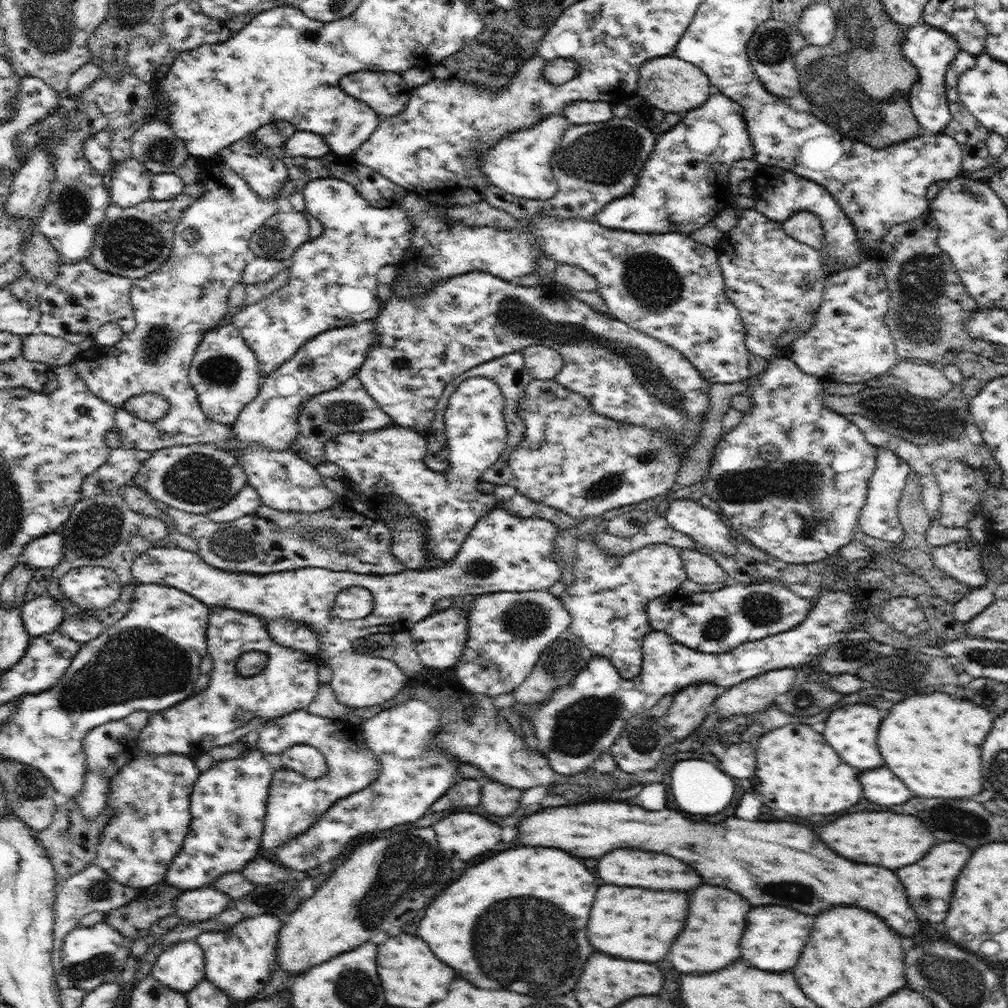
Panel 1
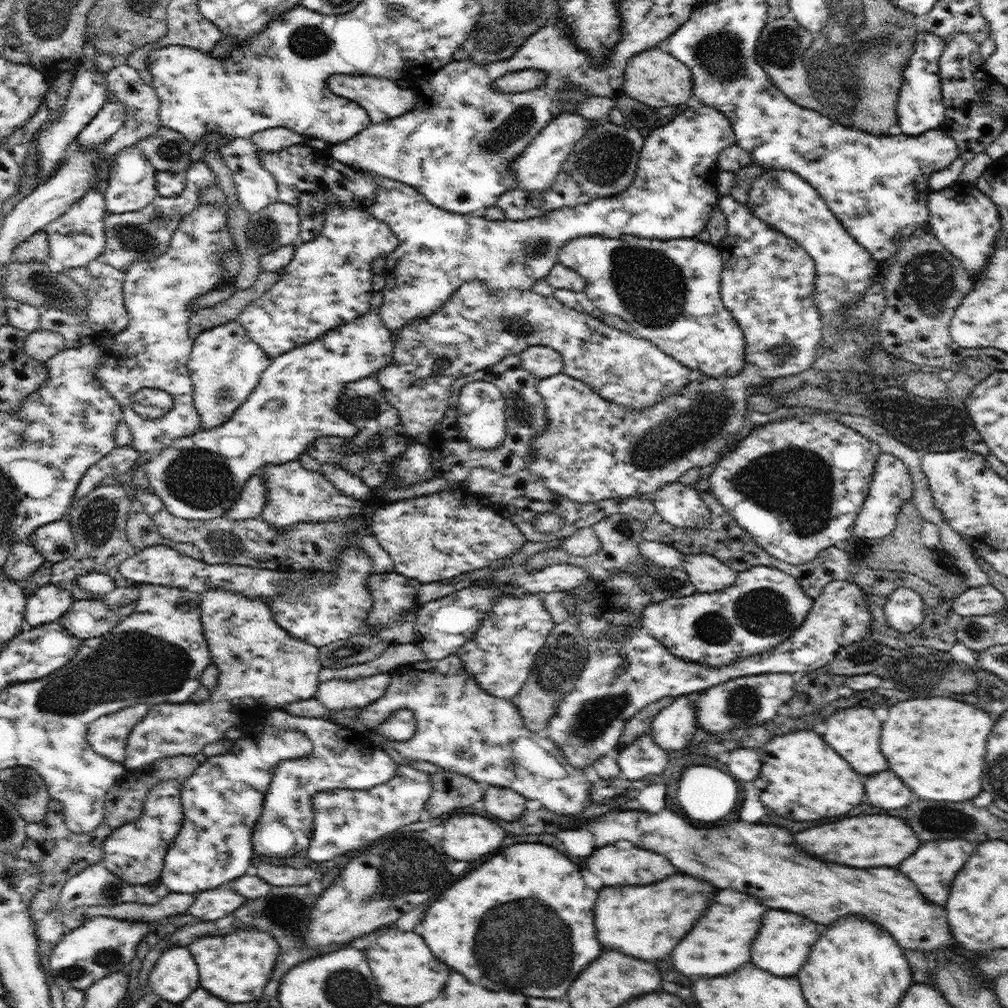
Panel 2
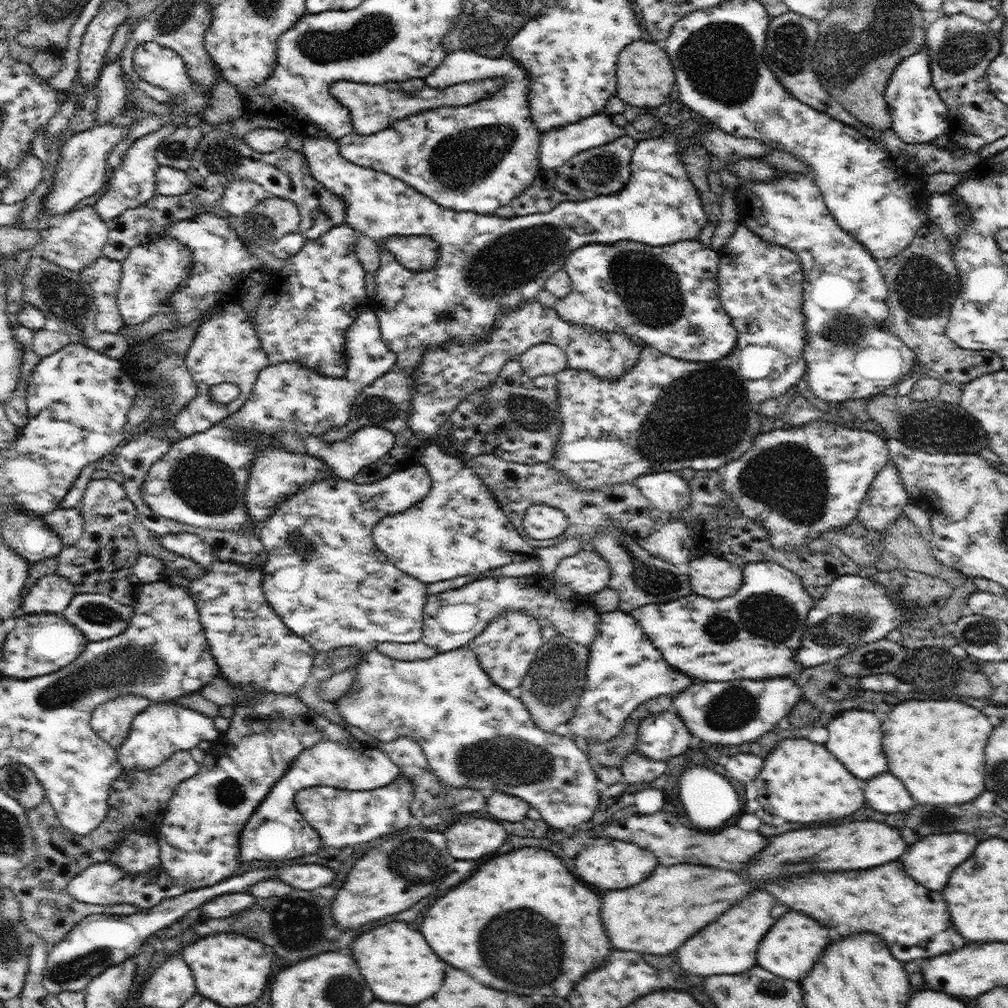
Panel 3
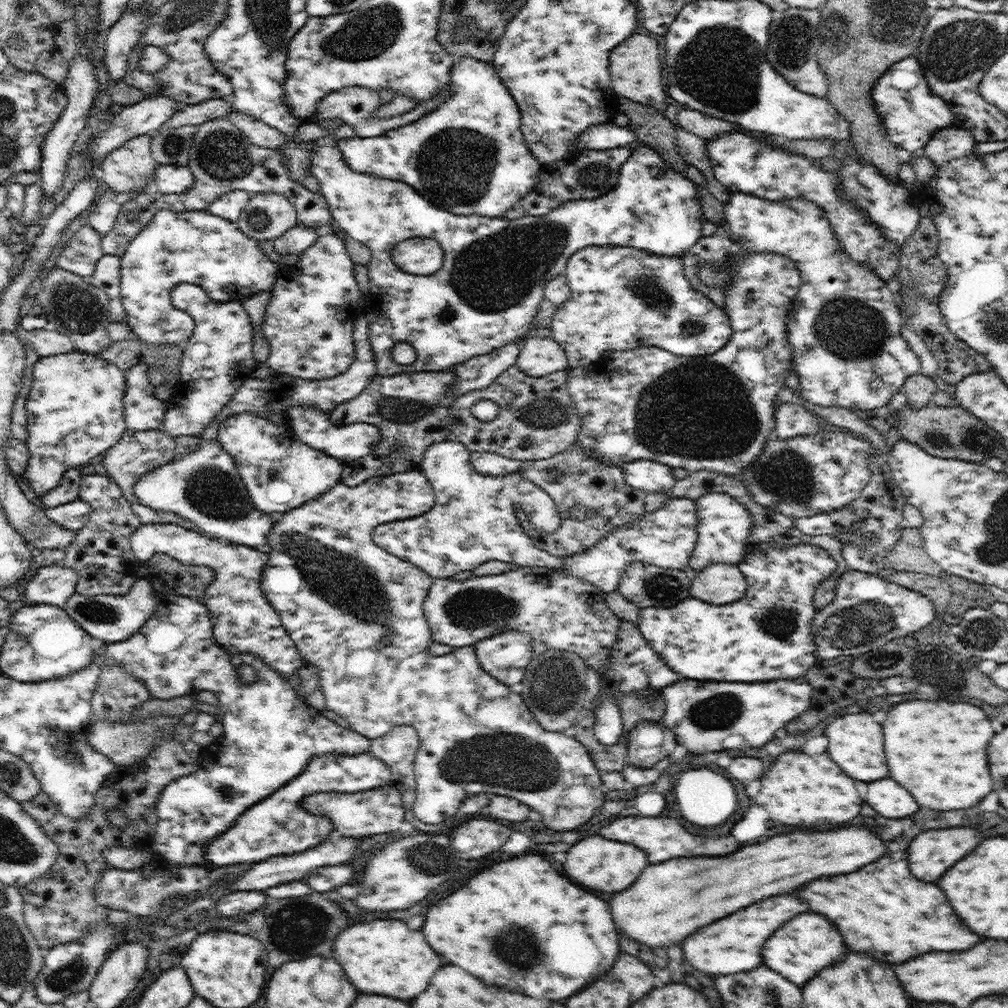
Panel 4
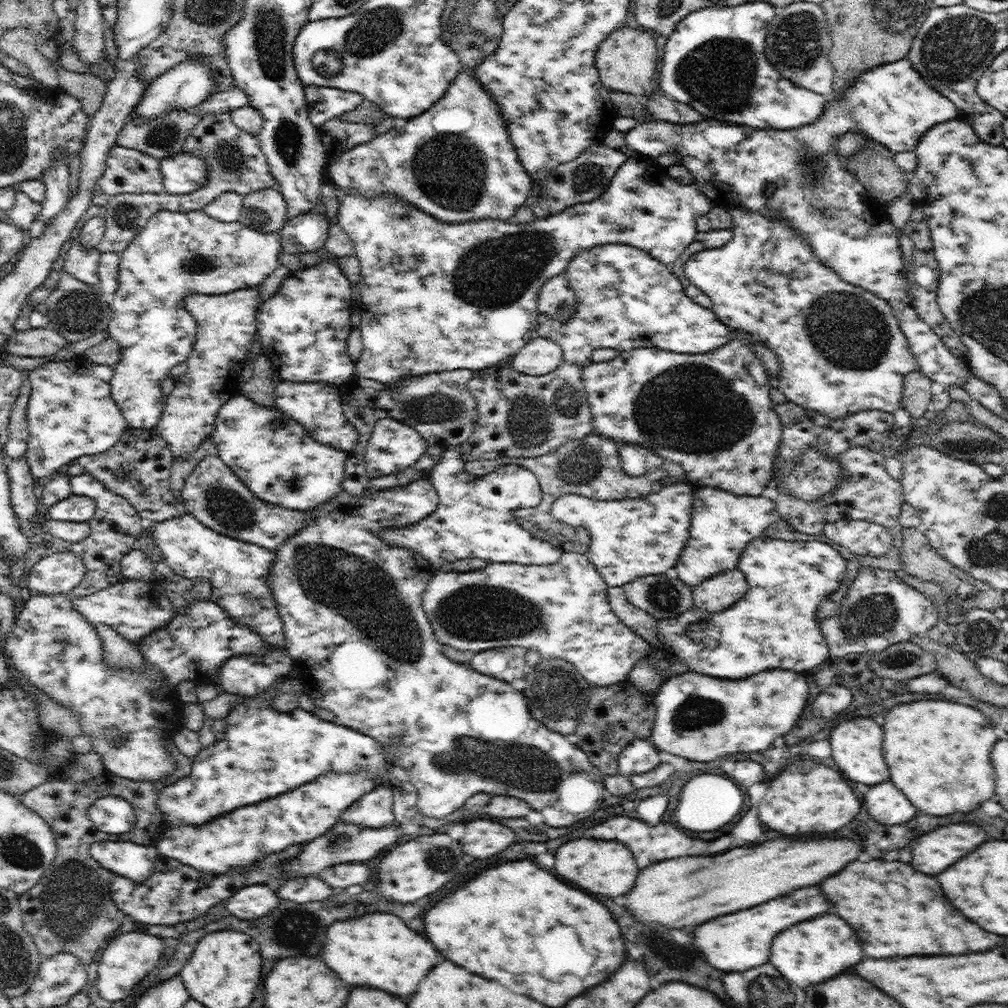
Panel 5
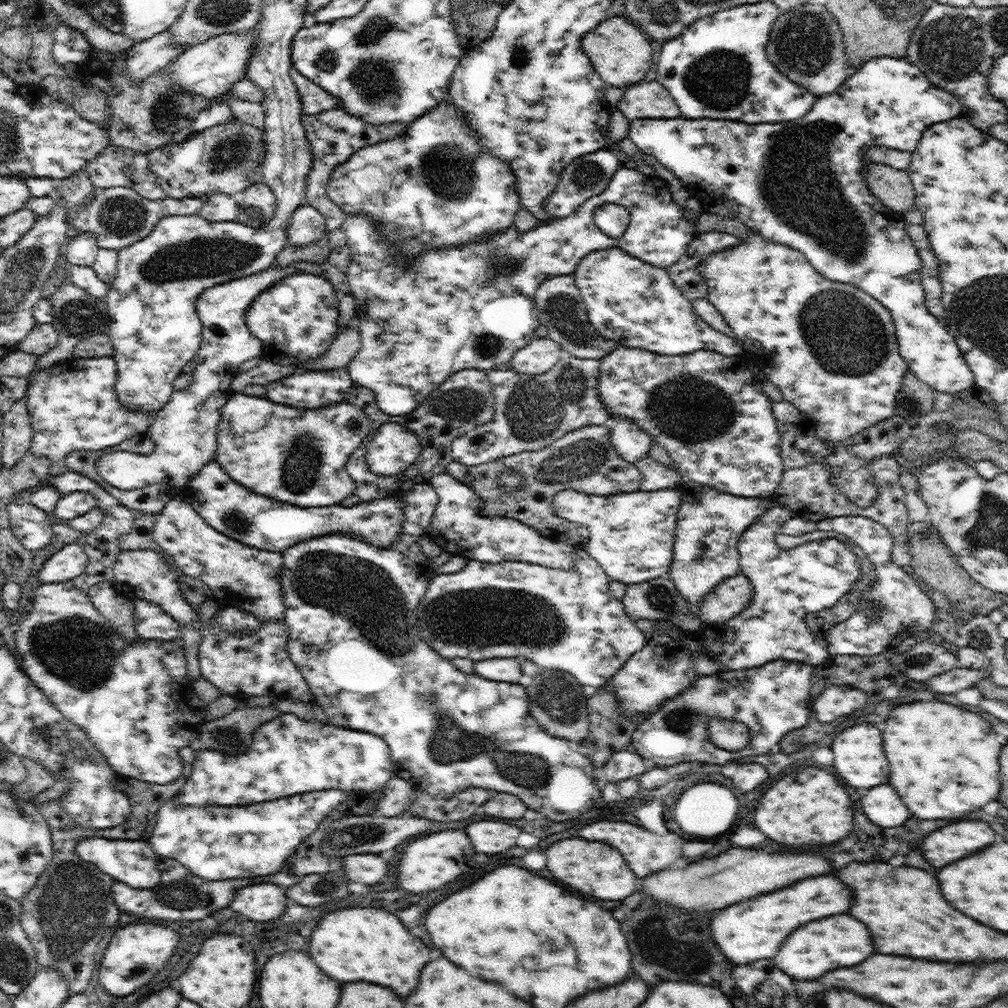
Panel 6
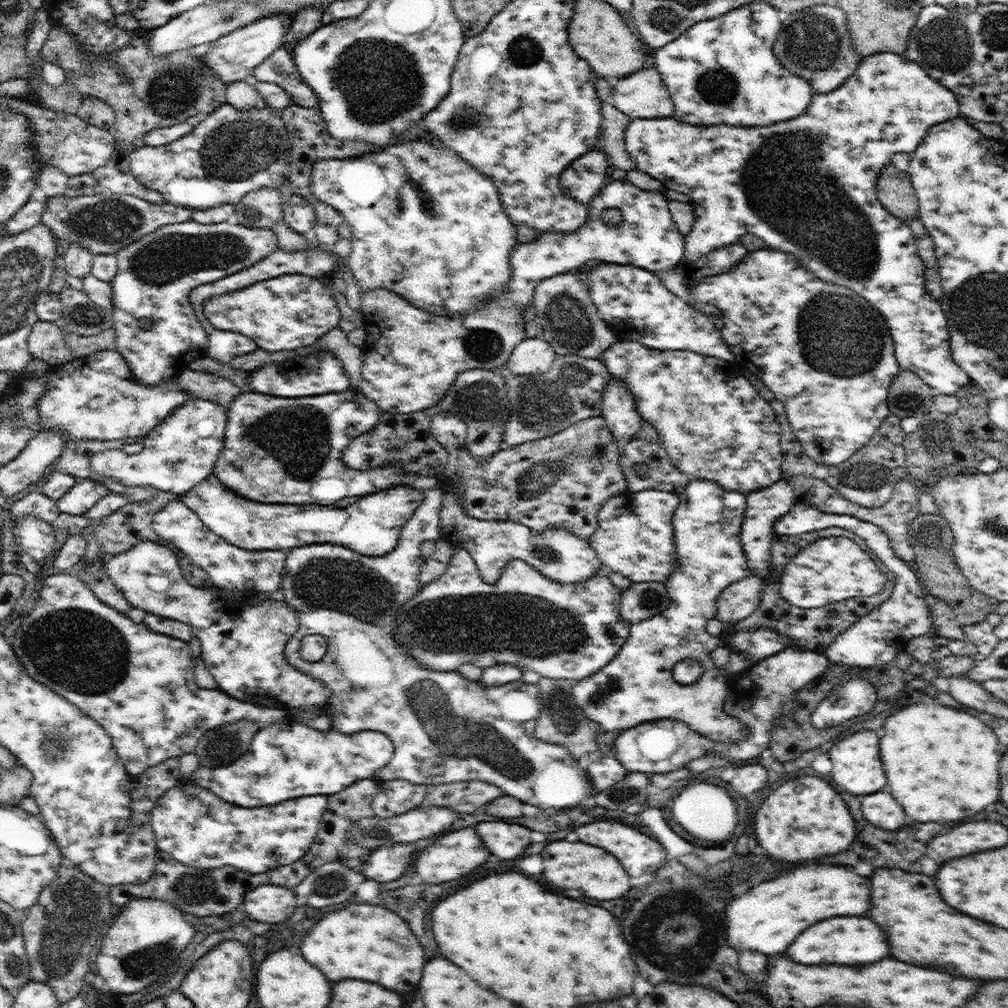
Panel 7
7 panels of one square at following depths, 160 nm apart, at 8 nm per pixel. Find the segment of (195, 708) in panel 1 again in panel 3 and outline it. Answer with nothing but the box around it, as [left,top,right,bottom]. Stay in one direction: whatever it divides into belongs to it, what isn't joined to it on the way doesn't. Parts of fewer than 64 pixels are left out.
[116,532,316,770]

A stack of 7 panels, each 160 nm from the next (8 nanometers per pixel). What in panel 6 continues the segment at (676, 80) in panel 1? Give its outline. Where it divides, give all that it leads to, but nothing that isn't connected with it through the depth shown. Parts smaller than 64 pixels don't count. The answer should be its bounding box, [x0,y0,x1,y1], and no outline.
[581,16,652,86]

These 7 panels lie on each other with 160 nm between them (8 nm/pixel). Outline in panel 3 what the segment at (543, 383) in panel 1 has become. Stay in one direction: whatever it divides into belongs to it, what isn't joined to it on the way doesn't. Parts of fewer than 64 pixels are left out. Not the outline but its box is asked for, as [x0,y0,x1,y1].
[553,224,808,490]

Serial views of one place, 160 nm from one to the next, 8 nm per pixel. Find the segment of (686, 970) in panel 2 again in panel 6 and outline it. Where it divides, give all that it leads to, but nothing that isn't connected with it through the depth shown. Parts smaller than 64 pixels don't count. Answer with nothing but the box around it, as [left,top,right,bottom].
[710,874,852,964]

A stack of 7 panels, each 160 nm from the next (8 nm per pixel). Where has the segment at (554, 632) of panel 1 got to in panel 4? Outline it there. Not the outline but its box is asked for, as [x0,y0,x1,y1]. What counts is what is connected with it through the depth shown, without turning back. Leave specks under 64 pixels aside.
[474,630,536,686]

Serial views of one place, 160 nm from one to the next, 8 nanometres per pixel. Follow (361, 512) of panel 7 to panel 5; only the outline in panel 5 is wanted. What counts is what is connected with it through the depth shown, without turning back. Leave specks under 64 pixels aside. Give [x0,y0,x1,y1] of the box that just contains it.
[179,455,315,551]

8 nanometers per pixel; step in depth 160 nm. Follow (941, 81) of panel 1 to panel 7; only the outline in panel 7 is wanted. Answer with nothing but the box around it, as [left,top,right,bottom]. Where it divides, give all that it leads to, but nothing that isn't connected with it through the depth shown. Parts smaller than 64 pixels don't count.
[625,52,971,395]

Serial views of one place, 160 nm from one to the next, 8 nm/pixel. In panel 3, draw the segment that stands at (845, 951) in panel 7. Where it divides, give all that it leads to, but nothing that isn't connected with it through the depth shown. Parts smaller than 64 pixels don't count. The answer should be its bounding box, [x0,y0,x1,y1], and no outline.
[758,910,830,980]

